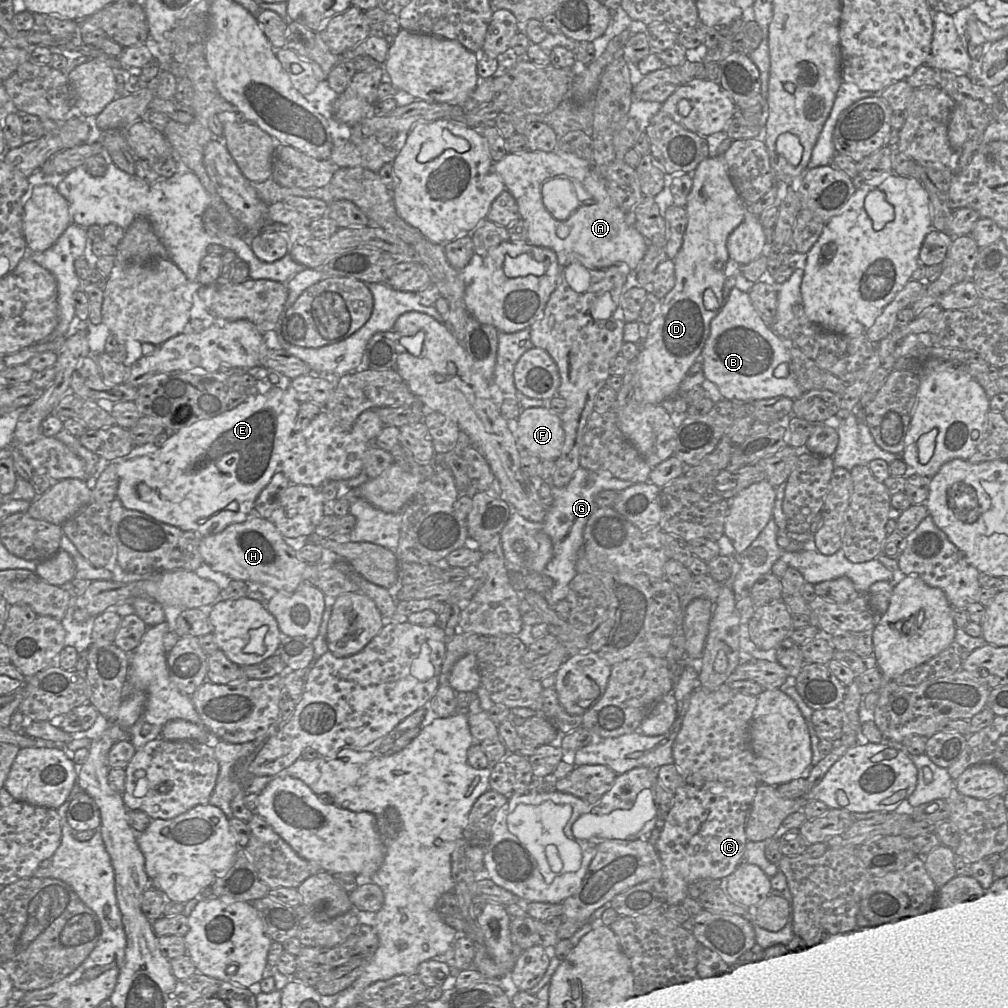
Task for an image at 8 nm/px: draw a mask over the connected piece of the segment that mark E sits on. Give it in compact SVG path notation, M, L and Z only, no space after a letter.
M274 385L267 393L254 394L230 411L224 412L213 418L197 421L189 426L181 428L170 435L162 446L155 446L153 443L148 443L134 447L128 455L110 461L116 463L119 477L117 498L131 510L148 513L165 523L172 524L190 533L198 534L203 538L214 536L224 530L230 529L234 525L249 519L254 514L260 513L260 493L269 484L274 474L277 471L281 471L284 467L284 460L290 448L290 436L294 430L299 406L300 402L292 395L290 388L281 389Z

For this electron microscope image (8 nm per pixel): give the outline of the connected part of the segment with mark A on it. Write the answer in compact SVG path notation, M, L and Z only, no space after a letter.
M525 151L517 154L507 153L500 161L494 162L493 168L495 172L502 178L506 190L512 194L517 202L520 219L524 221L528 232L527 242L530 245L550 250L556 257L557 262L561 268L567 267L570 264L582 264L590 270L598 270L614 265L626 264L631 271L634 271L643 259L647 250L647 241L633 226L635 223L634 212L624 213L614 204L608 194L604 179L595 170L591 162L581 159L574 154L562 151Z

